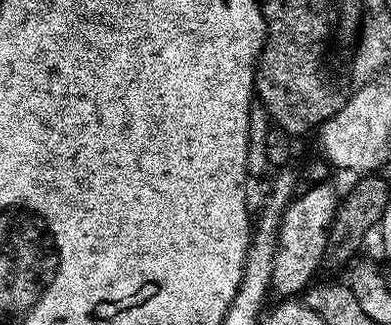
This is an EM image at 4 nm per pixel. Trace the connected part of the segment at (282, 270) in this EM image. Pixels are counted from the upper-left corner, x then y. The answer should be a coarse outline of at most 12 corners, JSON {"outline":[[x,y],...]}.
{"outline":[[310,185],[277,225],[272,289],[297,296],[325,262],[339,190]]}

